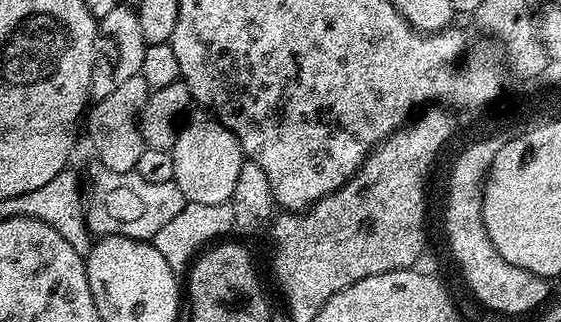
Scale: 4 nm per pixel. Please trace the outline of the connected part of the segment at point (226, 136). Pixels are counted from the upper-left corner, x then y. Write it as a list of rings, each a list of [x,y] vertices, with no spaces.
[[[206,111],[196,114],[196,117],[188,116],[180,124],[175,144],[170,148],[175,185],[181,191],[184,202],[228,204],[245,160],[243,148],[237,135],[233,135],[233,131],[229,131],[229,127],[222,125],[216,117]]]

